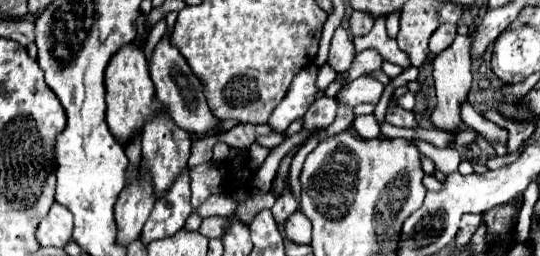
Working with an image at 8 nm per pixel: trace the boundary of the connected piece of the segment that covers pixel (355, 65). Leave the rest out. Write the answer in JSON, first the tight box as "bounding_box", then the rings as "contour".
{"bounding_box":[337,49,383,87],"contour":[[[365,49],[353,59],[351,67],[345,73],[338,75],[341,79],[337,79],[337,81],[341,83],[341,87],[345,87],[347,83],[355,81],[357,77],[363,77],[363,75],[369,75],[369,73],[381,69],[381,65],[383,65],[383,57],[379,55],[379,51],[377,49]]]}

